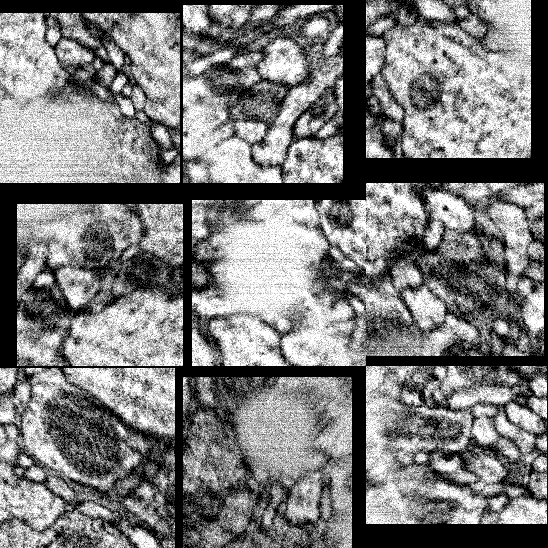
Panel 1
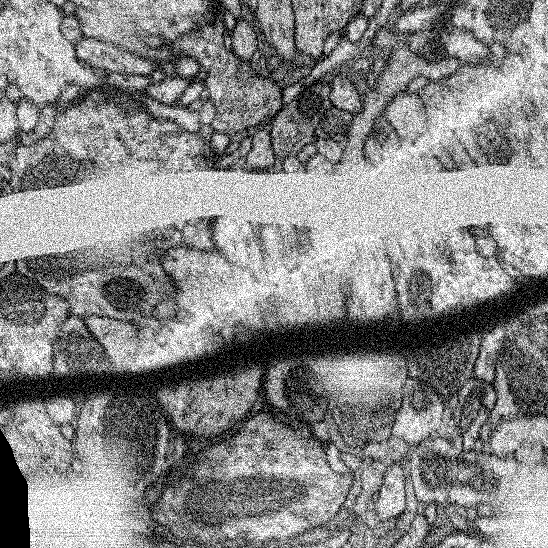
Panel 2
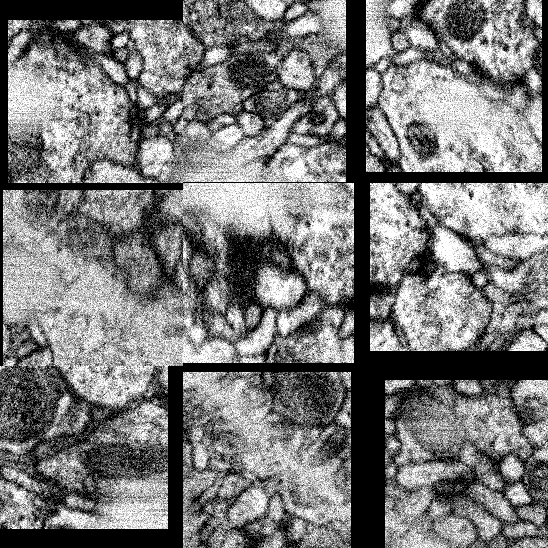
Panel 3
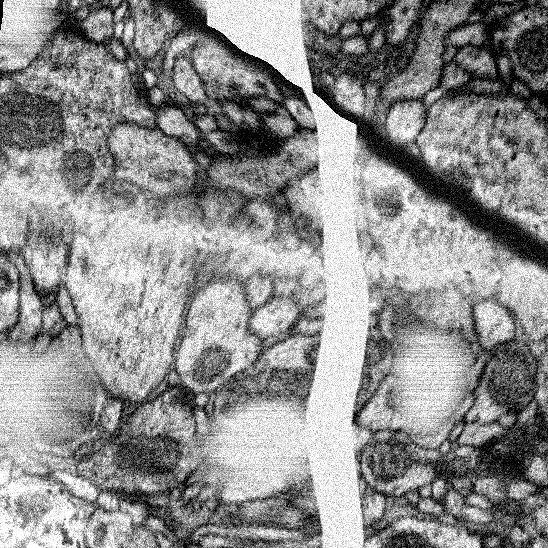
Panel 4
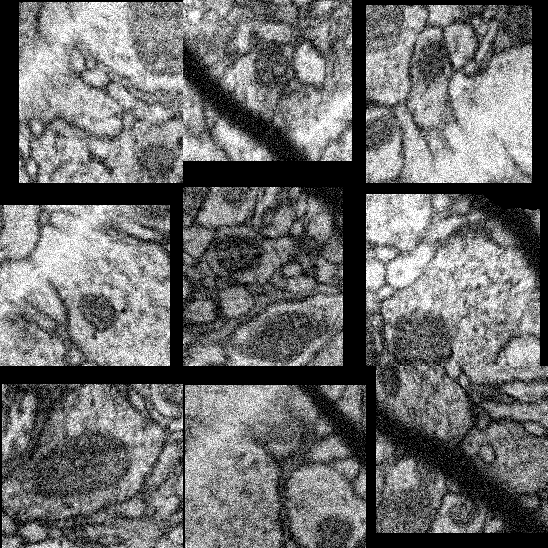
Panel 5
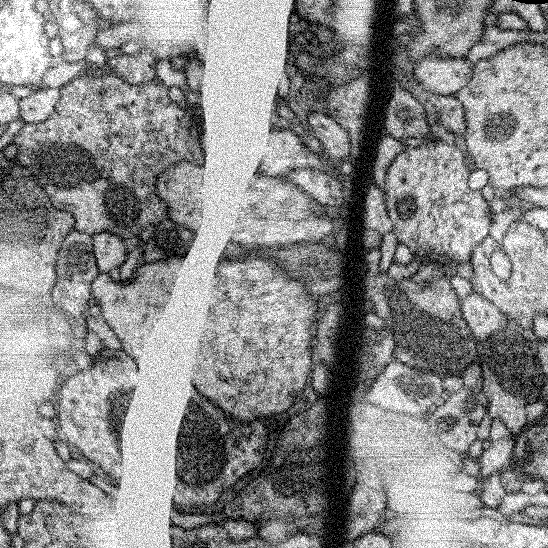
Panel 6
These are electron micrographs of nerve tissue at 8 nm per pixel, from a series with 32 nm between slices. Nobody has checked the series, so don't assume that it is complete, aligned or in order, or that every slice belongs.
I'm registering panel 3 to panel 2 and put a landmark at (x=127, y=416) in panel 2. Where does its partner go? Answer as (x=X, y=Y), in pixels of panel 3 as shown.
(x=24, y=378)

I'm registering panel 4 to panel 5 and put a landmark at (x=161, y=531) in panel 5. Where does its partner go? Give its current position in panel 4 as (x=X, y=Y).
(x=194, y=531)

